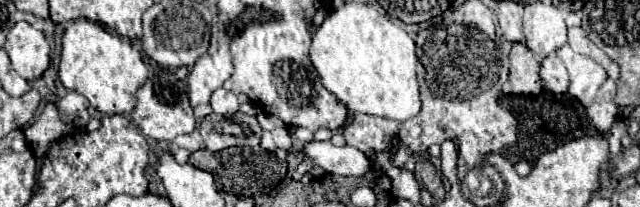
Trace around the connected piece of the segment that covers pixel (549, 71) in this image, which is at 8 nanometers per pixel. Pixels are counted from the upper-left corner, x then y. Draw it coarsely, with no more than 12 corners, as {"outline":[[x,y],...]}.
{"outline":[[554,53],[544,59],[544,89],[566,93],[568,71]]}

